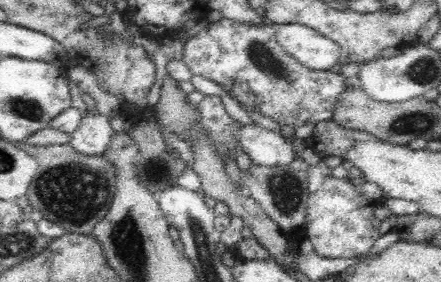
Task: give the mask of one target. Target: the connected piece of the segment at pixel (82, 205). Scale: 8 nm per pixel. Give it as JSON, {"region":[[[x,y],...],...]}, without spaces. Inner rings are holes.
{"region":[[[70,144],[53,146],[22,145],[22,151],[38,162],[38,169],[27,190],[29,210],[33,215],[60,225],[66,233],[90,234],[95,224],[104,218],[116,190],[116,168],[102,155],[86,156],[76,152]]]}

